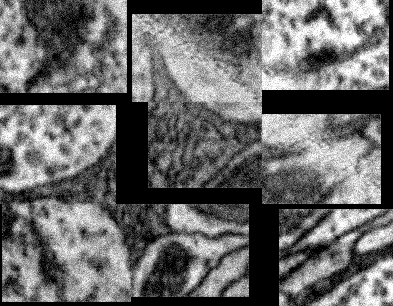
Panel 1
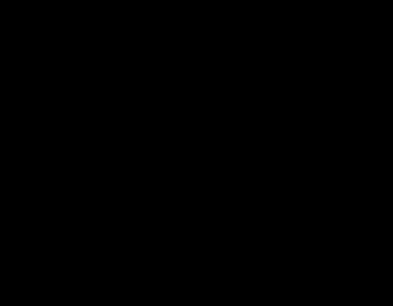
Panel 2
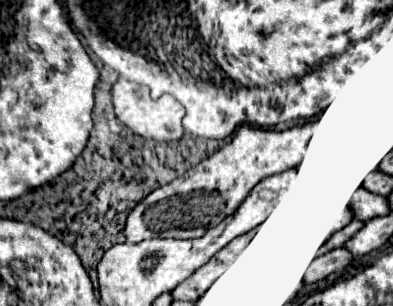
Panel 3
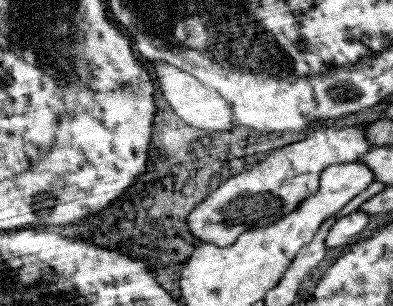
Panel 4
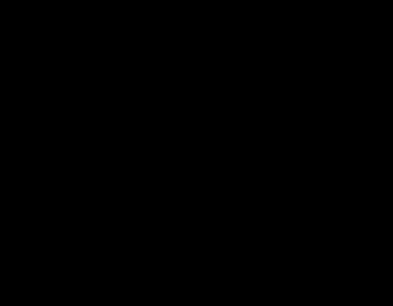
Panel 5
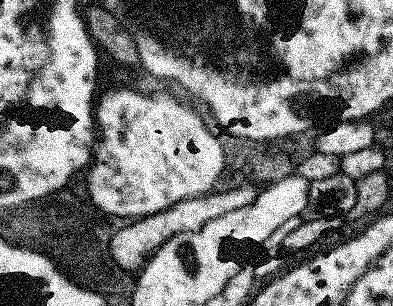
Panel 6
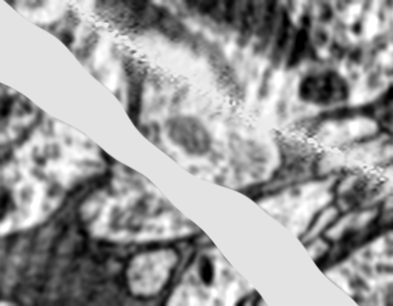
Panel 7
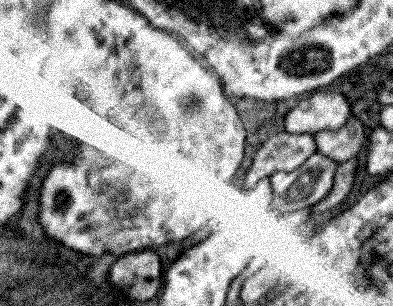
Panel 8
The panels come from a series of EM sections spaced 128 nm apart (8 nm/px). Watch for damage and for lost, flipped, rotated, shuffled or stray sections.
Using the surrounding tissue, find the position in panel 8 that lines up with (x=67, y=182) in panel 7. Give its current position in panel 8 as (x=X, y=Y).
(x=54, y=182)

